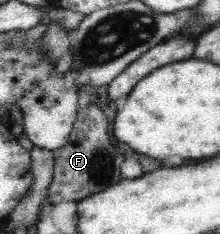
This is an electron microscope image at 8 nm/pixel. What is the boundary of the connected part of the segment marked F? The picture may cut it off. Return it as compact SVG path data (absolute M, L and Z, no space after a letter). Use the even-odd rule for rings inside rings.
M89 103L77 112L69 138L63 147L51 150L54 161L52 178L46 189L47 201L52 205L77 202L93 193L101 193L106 187L120 180L121 153L111 145L107 118L94 104Z

